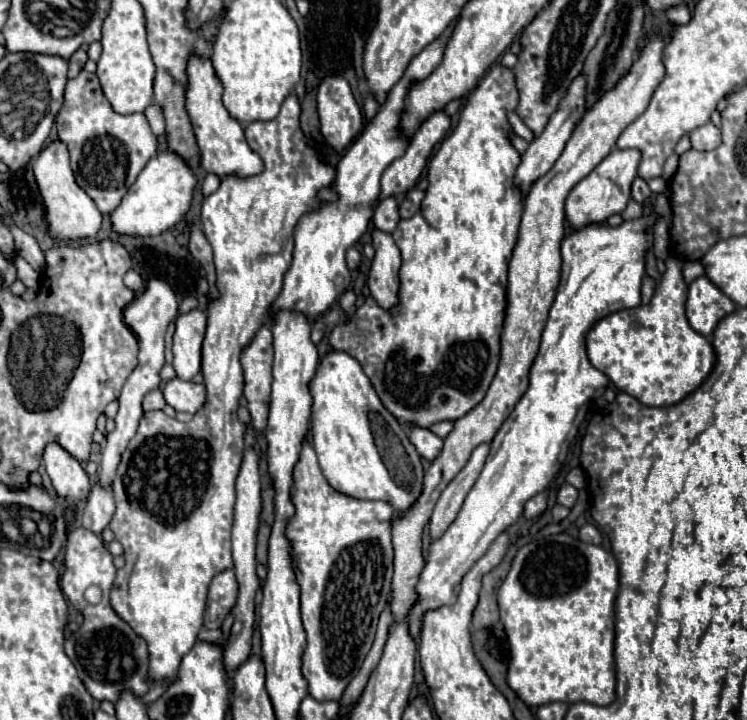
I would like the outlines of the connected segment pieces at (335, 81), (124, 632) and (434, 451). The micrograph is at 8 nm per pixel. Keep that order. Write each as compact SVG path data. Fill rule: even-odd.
M324 77L318 87L318 115L324 139L336 149L346 149L364 127L362 111L342 77Z
M76 527L68 533L68 541L66 541L66 557L64 557L64 563L66 563L66 571L62 575L62 581L60 581L60 587L66 595L66 599L72 603L74 609L78 609L82 615L84 615L84 623L82 627L72 633L68 639L66 639L66 655L72 659L72 663L76 665L78 669L78 677L82 679L82 683L86 685L86 689L90 691L90 695L98 701L116 701L118 699L118 693L124 691L124 689L132 689L136 695L144 695L148 691L148 651L146 651L146 641L142 637L138 637L132 627L122 621L112 605L110 605L110 589L114 585L114 579L116 579L116 567L112 565L112 555L106 551L102 539L98 535L94 535L92 531L84 529L84 527Z
M410 425L408 431L410 431L410 433L408 433L408 439L410 439L412 445L416 447L416 451L418 451L424 459L428 459L428 461L436 459L436 455L440 453L444 441L442 441L436 433L432 433L430 429L426 429L426 427Z

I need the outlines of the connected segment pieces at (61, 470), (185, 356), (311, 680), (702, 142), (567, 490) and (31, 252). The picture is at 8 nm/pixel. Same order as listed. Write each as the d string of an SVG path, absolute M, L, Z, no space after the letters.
M56 441L48 443L44 449L44 465L52 487L58 495L68 497L70 501L80 501L90 491L90 479L82 469L82 463L74 459L62 445Z
M200 309L178 315L178 319L176 319L172 365L176 369L176 375L184 381L190 381L196 373L200 373L206 321L208 321L208 317Z
M304 441L300 451L300 461L294 469L294 489L292 499L296 505L296 515L288 523L286 535L292 541L292 561L296 581L300 585L300 609L302 623L306 629L306 649L302 653L302 675L308 683L308 695L316 701L340 701L352 677L356 677L364 657L368 655L378 617L386 607L392 581L392 517L394 509L386 501L364 501L348 497L328 485L316 453L310 441Z
M712 121L702 127L696 127L690 133L690 139L692 139L692 149L696 149L696 151L712 151L722 143L720 129L714 127Z
M568 483L561 486L557 496L557 502L560 505L571 508L572 505L576 503L576 499L578 499L578 491L576 491L576 487L572 487L572 485Z
M8 225L8 229L10 229L12 237L14 237L16 253L18 253L22 259L26 259L38 273L44 273L46 261L44 261L44 253L42 253L42 249L38 247L36 239L34 239L32 235L28 235L26 231L22 231L20 227L16 227L16 225Z

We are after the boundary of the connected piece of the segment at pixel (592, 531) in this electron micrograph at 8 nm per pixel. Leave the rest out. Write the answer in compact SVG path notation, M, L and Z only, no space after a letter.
M590 523L580 529L580 539L582 539L584 543L592 543L592 545L600 545L600 543L602 543L600 531L598 531L594 525L590 525Z

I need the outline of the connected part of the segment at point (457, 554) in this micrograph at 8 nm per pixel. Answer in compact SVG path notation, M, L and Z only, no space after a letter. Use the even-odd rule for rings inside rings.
M652 205L652 211L650 211L648 217L642 215L638 219L624 221L618 227L588 225L588 227L576 229L568 237L564 237L564 241L562 241L560 285L558 285L556 299L552 303L552 311L548 315L546 327L542 331L540 351L538 351L536 361L532 363L532 369L530 369L528 391L522 395L522 399L516 403L510 417L502 423L500 431L492 439L490 453L488 453L488 459L484 463L484 469L482 469L480 477L476 479L474 487L470 489L470 493L466 495L466 501L464 501L456 521L446 529L446 533L440 539L430 543L428 561L424 565L424 571L422 571L418 587L416 587L418 601L416 601L416 605L412 607L412 613L410 613L410 633L414 637L420 633L424 611L440 607L440 605L454 603L456 593L460 589L462 575L486 553L490 543L504 529L508 529L512 523L516 523L518 515L522 513L524 503L530 497L534 497L536 493L540 493L552 481L552 477L560 471L560 467L566 459L568 447L570 447L570 443L576 437L578 427L580 427L578 411L586 403L602 397L606 387L608 387L608 377L602 371L598 371L596 367L592 367L592 363L588 361L586 335L598 319L604 319L604 317L608 317L608 315L612 315L620 309L630 309L630 307L640 305L640 301L642 301L640 289L642 289L642 281L646 277L646 253L652 251L652 247L654 247L654 223L656 223L656 219L658 219L658 215L656 215L654 205Z

